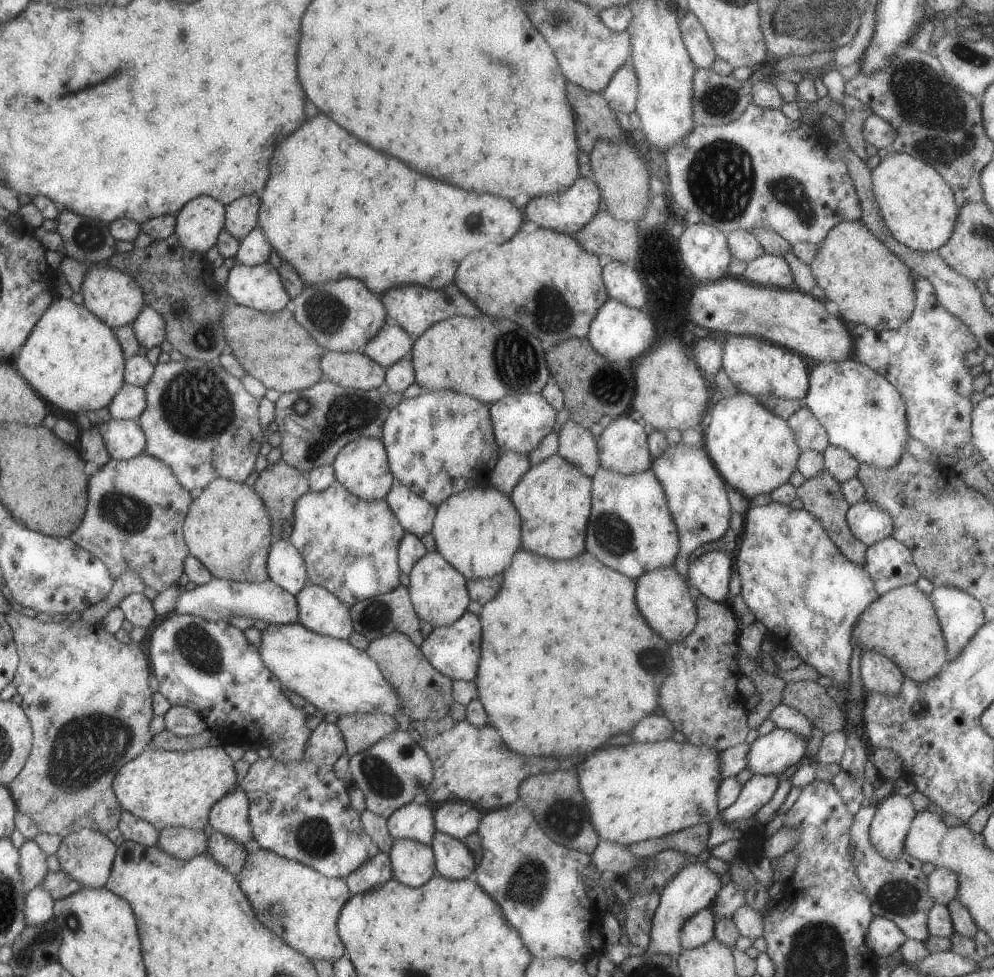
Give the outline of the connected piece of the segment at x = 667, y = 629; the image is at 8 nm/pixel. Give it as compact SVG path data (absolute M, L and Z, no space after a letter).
M662 567L644 573L635 581L635 601L646 622L669 643L684 640L697 625L697 604L690 594L689 584L672 567Z

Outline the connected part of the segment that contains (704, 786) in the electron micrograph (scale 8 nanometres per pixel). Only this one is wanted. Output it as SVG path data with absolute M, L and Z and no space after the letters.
M673 739L610 745L586 756L576 765L576 771L593 827L599 837L607 841L630 846L648 839L662 839L694 825L708 825L721 812L717 805L717 790L722 780L721 766L718 753L709 746L696 746L687 740L679 743Z

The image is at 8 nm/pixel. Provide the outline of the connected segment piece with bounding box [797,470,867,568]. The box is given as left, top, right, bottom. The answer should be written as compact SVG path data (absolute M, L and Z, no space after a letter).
M824 470L817 477L806 479L801 487L797 488L797 496L802 500L803 508L820 521L832 542L844 553L844 556L847 556L854 564L865 568L867 546L851 533L847 523L847 512L851 506L842 494L841 484Z

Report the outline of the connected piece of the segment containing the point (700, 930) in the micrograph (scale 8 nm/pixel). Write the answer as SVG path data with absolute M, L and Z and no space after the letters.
M705 908L693 914L679 932L681 945L684 949L695 949L715 936L716 918L712 911Z

